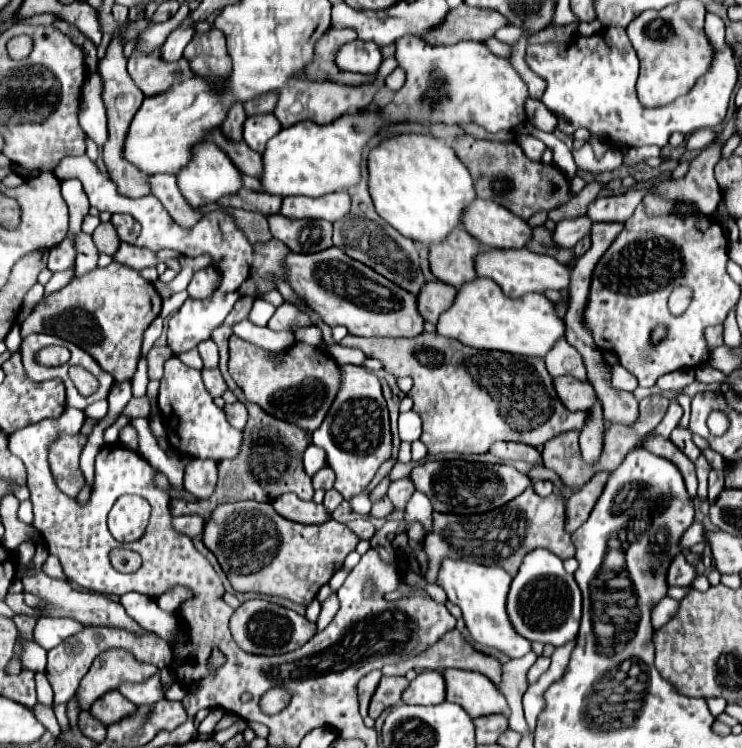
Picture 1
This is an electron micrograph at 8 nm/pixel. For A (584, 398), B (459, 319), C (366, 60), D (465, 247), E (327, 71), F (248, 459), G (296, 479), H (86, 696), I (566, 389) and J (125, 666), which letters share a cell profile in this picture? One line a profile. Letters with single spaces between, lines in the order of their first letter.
A I
B
C
D
E
F G
H J

